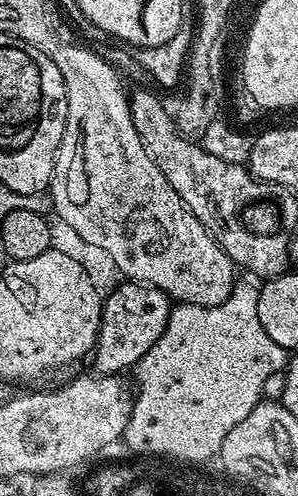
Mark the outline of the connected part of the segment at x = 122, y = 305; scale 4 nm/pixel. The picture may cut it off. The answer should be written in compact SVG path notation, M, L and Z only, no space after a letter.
M122 282L110 289L103 300L99 337L95 340L93 349L94 371L104 376L114 376L126 373L126 368L134 369L149 346L153 346L157 338L161 338L172 307L171 297L154 284Z

